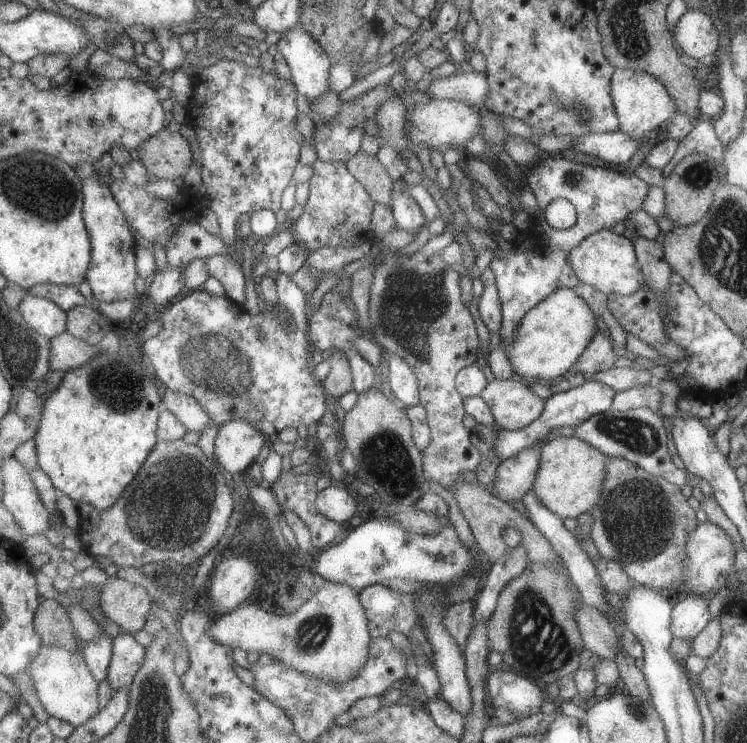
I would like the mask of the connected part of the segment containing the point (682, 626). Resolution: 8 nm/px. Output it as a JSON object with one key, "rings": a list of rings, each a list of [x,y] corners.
{"rings":[[[687,595],[672,600],[670,631],[674,637],[692,641],[709,622],[709,598]]]}

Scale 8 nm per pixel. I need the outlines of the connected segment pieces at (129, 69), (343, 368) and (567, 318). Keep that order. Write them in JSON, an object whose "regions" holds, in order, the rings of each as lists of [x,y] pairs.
{"regions":[[[[100,48],[89,56],[87,68],[96,75],[109,79],[123,79],[130,76],[136,79],[137,72],[141,72],[141,76],[143,74],[152,76],[139,68],[137,64],[120,59]]],[[[335,351],[328,360],[331,369],[323,385],[328,393],[340,398],[354,390],[354,372],[345,351]]],[[[557,289],[523,315],[507,358],[519,379],[546,384],[551,378],[561,379],[597,332],[594,314],[585,301],[573,289]]]]}

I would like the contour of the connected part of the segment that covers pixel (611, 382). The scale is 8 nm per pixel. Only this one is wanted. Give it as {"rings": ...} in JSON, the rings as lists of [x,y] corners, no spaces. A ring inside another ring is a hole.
{"rings":[[[634,366],[631,367],[613,367],[609,370],[604,370],[595,373],[591,376],[584,376],[585,380],[605,383],[609,388],[614,391],[624,391],[633,387],[646,385],[652,381],[649,371],[646,369],[638,369]]]}

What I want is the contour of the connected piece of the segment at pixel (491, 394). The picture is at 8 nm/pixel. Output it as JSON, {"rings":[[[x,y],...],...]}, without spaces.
{"rings":[[[493,379],[478,394],[489,407],[496,429],[519,430],[543,410],[544,399],[530,392],[519,379]]]}

